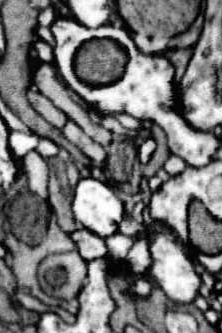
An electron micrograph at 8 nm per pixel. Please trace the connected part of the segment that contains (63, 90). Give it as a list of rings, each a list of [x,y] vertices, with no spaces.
[[[43,63],[43,65],[35,71],[33,83],[37,85],[37,89],[39,89],[43,95],[47,95],[47,97],[55,103],[55,107],[59,107],[71,121],[75,121],[93,141],[101,143],[105,149],[109,147],[109,143],[111,143],[111,133],[109,133],[107,129],[103,129],[101,125],[95,125],[95,123],[89,119],[89,113],[87,113],[83,107],[79,107],[79,105],[71,99],[67,85],[59,79],[59,75],[57,75],[57,71],[55,71],[53,65]]]

